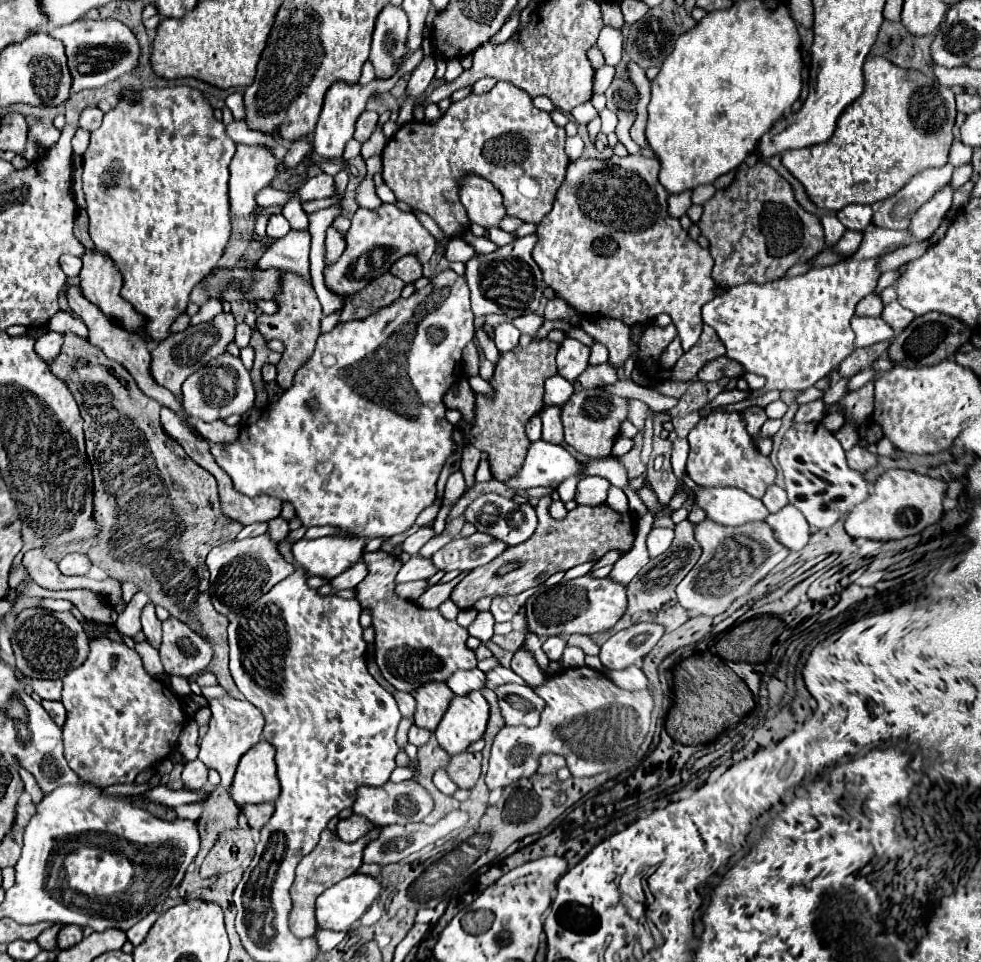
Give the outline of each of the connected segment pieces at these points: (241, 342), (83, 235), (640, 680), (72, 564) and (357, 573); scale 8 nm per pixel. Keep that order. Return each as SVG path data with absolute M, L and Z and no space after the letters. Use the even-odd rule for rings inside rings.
M237 323L237 339L235 339L237 347L243 349L249 345L249 341L251 341L251 327L247 323Z
M79 209L79 211L77 211L77 217L75 217L75 237L83 243L83 247L85 247L87 251L95 249L95 245L93 245L89 233L87 233L87 217L85 217L85 209Z
M631 665L627 669L621 669L621 671L613 671L613 669L605 671L605 675L611 677L617 685L621 685L623 689L629 689L629 691L637 691L637 689L647 689L649 687L649 681L647 681L645 673L639 667L635 667L635 665Z
M71 553L71 555L65 555L59 563L59 571L63 575L87 575L87 571L93 567L91 559L87 555L81 555L81 553Z
M359 561L357 565L349 567L349 571L337 575L333 581L331 581L331 587L333 591L343 591L343 589L353 589L357 587L363 579L365 579L365 573L367 573L367 565L363 561Z

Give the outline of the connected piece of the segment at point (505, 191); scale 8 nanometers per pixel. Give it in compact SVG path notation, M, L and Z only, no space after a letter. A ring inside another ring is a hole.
M497 83L489 93L471 93L461 101L453 101L437 123L409 121L401 125L383 149L383 179L399 201L405 201L413 209L431 215L447 237L461 237L469 231L469 215L459 201L459 177L465 175L477 175L491 181L503 195L511 217L519 217L525 223L539 223L553 209L557 189L565 179L569 159L563 151L563 145L565 129L555 125L549 113L537 109L531 97L515 85ZM523 179L533 179L537 183L535 193L523 193Z

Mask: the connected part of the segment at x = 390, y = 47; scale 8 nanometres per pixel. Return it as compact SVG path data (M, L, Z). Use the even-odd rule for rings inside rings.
M385 5L375 23L369 55L377 79L387 79L393 75L393 63L405 55L407 31L409 31L407 13L401 7Z

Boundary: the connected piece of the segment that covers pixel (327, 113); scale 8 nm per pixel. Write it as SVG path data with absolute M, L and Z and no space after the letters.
M335 83L327 95L325 95L325 103L323 103L323 111L321 117L317 121L317 129L313 131L313 151L325 159L341 159L345 145L353 139L355 133L355 123L359 119L359 115L365 111L367 105L365 97L365 85L347 85L347 83Z

